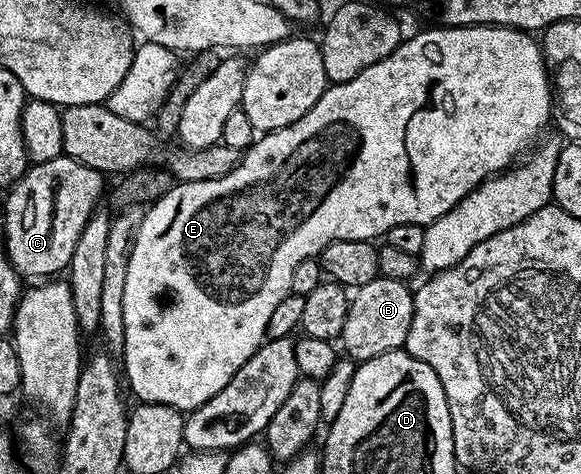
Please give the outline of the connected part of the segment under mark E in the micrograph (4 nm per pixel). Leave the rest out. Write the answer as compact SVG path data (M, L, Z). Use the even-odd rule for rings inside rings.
M441 26L433 29L437 30L421 30L414 38L406 37L395 48L395 52L391 52L391 56L383 56L383 60L379 60L379 64L371 64L371 68L363 68L363 72L359 72L359 76L355 76L355 80L332 83L325 89L323 96L319 96L319 100L315 100L313 107L303 116L299 116L299 120L295 120L295 124L287 124L278 130L262 133L253 145L242 153L241 163L235 168L231 168L231 172L227 172L227 176L219 176L219 180L177 182L166 195L145 210L143 220L139 224L139 232L135 236L135 244L131 248L131 264L127 264L127 285L123 288L123 336L125 337L125 352L123 355L125 372L123 368L123 376L126 381L129 380L129 386L133 389L133 394L137 397L136 401L138 403L167 404L171 408L182 412L188 412L207 404L207 400L211 400L211 396L215 396L215 392L222 390L227 384L227 380L231 380L231 376L235 376L235 372L239 372L239 368L243 368L243 364L247 364L247 360L251 360L253 353L266 341L269 332L267 320L271 320L271 312L279 305L279 300L283 300L283 296L290 294L291 276L295 272L295 268L299 268L299 264L303 264L303 260L317 258L323 252L323 248L327 248L327 244L339 240L363 240L367 242L380 239L391 228L395 228L395 224L430 226L432 222L439 220L439 216L451 212L451 208L455 208L455 204L459 204L459 200L467 197L481 182L486 182L494 174L510 169L530 149L528 146L544 132L545 125L548 122L550 125L551 115L555 110L555 94L551 89L551 74L545 65L542 43L538 39L536 42L533 39L536 37L532 33L516 30L510 26Z

